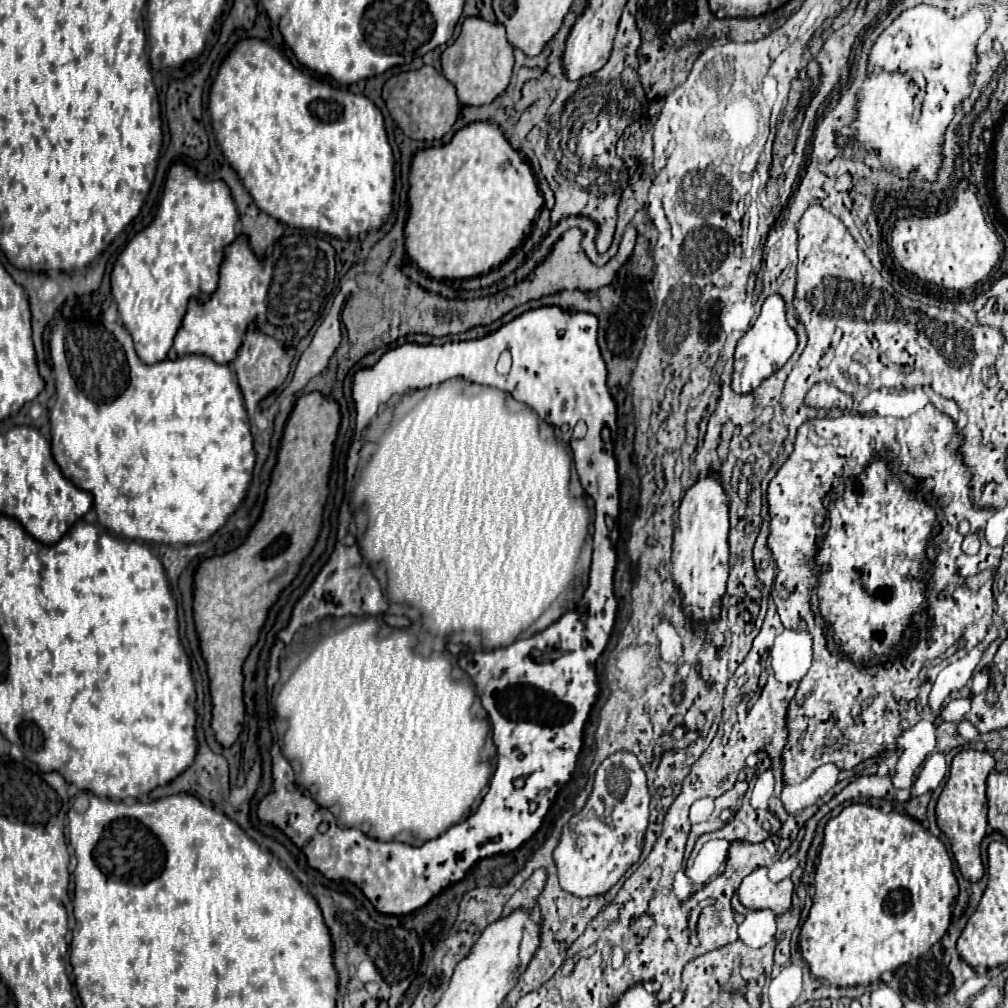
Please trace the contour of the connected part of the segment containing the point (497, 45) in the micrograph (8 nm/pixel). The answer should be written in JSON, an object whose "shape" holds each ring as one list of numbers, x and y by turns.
{"shape":[[477,16,463,22,459,38,441,54,443,74,457,88,457,98,463,106,485,106,501,96,511,82,513,62,513,46,505,36,505,26]]}

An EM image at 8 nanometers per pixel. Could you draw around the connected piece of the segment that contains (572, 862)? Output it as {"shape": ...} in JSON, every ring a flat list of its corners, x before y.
{"shape":[[619,752,613,754,611,758,605,758,595,774,595,786,591,798,587,800,585,808,579,814,575,814,563,828,559,846,553,852,561,888,579,898,593,898,607,894,625,876,625,872,639,860,647,830,647,820,649,820,649,792,647,792,645,772,637,762,637,758,631,752]]}

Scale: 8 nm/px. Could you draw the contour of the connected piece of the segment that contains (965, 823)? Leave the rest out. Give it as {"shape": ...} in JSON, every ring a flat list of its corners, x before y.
{"shape":[[963,750,953,758,949,780,937,802,937,826,949,838,953,856,959,864,963,878,969,882,977,882,983,878,983,862,981,862,981,842,987,834,987,776,995,768,995,760,989,752,979,750]]}

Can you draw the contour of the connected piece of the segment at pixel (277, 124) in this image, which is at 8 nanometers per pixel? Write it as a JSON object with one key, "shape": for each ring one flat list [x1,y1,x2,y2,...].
{"shape":[[243,40,235,46,235,50,223,60,219,74,211,86,211,94,209,94,209,114,211,114,211,122,213,122,213,130,215,130,215,138,219,138,221,144,221,152,223,156,229,160,229,164,233,166,233,170,237,172,237,176,241,178,243,186,247,188,247,192,251,194,251,198,255,200,255,204,267,212,269,216,273,216,279,222,285,222,291,228,301,228,301,230,315,230,327,236,335,236,339,240,357,240,363,234,375,232,379,230,391,216,393,212,393,188,395,188,395,158,393,158,393,150,383,126,383,114,381,110,365,96,361,94,353,94,349,90,341,90,335,88,331,84,323,84,317,78,303,74,299,68,295,68,289,60,285,60,281,56,279,50,271,48,267,42,263,40]]}

